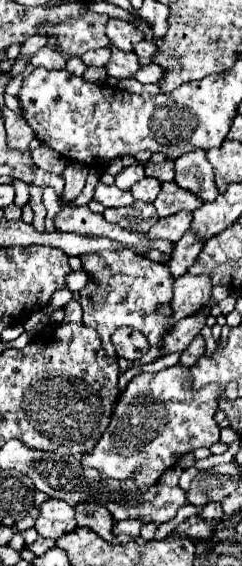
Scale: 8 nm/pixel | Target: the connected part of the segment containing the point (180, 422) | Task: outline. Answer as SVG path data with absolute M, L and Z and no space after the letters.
M175 365L159 373L135 375L127 383L119 401L115 403L111 423L105 429L99 443L95 445L93 455L83 455L83 467L95 467L99 473L113 479L135 479L137 485L157 483L165 469L177 465L181 455L197 447L211 447L213 443L219 441L219 425L215 425L213 415L217 411L217 401L221 399L221 393L223 387L219 385L193 389L193 377L189 377L189 367L183 365Z

